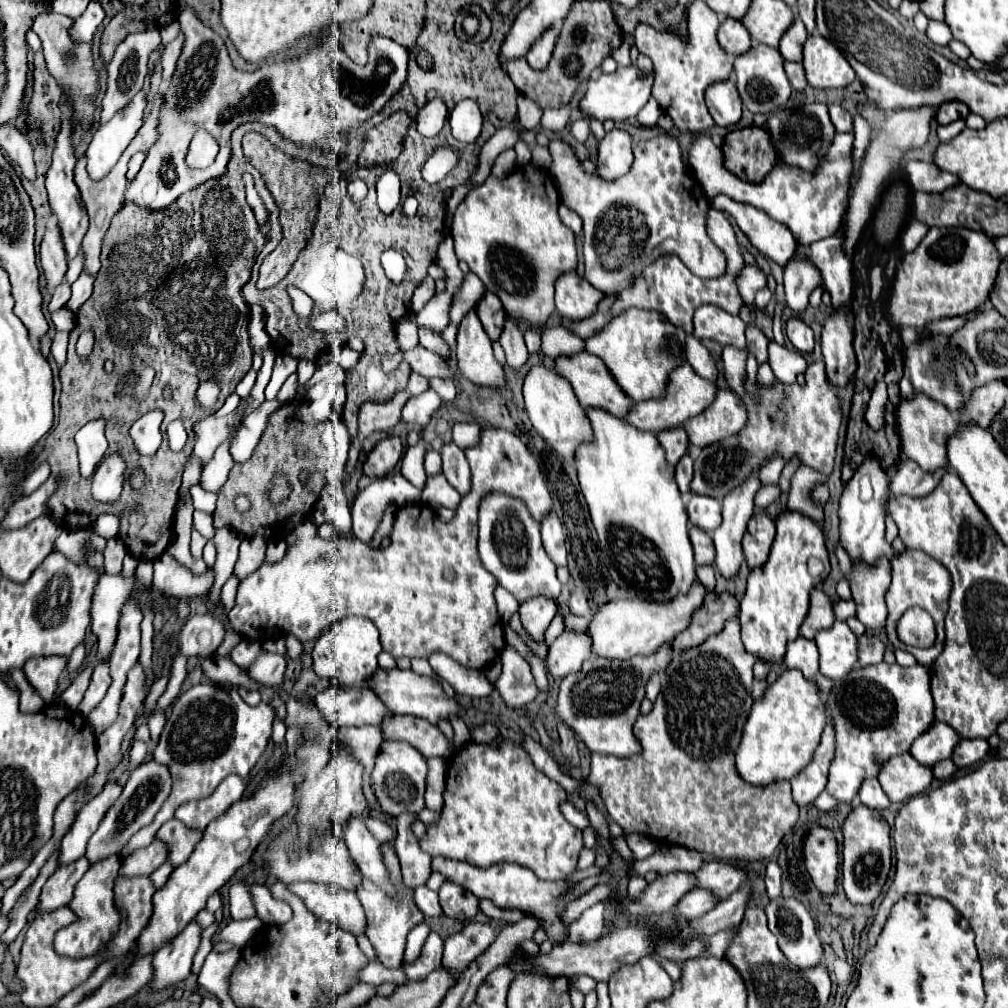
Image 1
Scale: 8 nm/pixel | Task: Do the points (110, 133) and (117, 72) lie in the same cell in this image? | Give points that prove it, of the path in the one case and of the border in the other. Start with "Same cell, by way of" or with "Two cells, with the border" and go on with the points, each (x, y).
Two cells, with the border (100, 126), (105, 125), (116, 113), (125, 109), (133, 101), (133, 98), (141, 90), (145, 89)

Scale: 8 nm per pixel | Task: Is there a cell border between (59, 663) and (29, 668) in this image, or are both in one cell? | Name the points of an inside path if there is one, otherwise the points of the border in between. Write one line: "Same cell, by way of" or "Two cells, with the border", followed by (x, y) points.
Same cell, by way of (31, 672)

